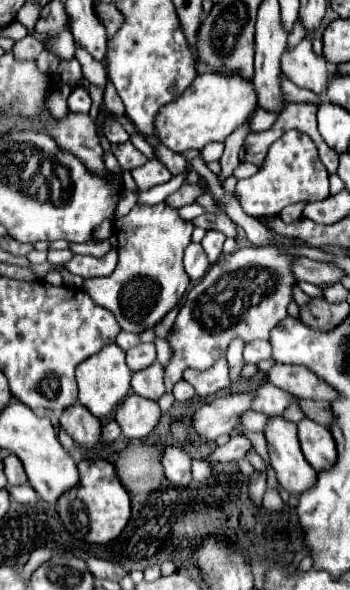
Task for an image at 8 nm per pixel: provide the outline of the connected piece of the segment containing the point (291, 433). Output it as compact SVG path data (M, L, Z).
M273 415L269 417L263 433L267 439L271 467L277 473L279 485L283 485L291 497L307 491L313 485L313 475L317 475L317 471L301 453L297 441L297 425L287 421L283 415Z

